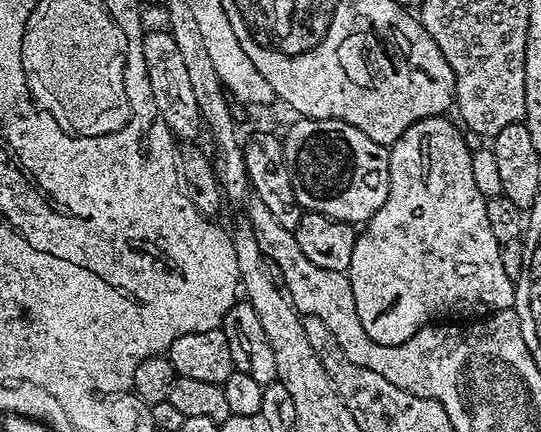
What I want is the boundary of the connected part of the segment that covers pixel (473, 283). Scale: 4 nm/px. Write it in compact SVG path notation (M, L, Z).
M434 115L428 119L417 121L401 133L401 137L396 143L391 144L389 150L389 197L377 213L368 219L365 226L356 234L353 245L353 257L349 274L353 285L353 301L357 301L357 317L361 321L361 329L377 341L377 345L401 345L409 341L423 327L434 324L436 321L446 320L448 317L459 317L455 315L467 315L470 311L483 311L494 313L496 311L506 311L515 306L515 285L505 273L503 264L503 253L501 244L497 237L493 237L493 229L489 229L489 217L487 216L487 199L483 197L480 189L473 179L472 151L466 148L463 140L463 131L458 126L454 127L450 123L450 118L442 115Z

